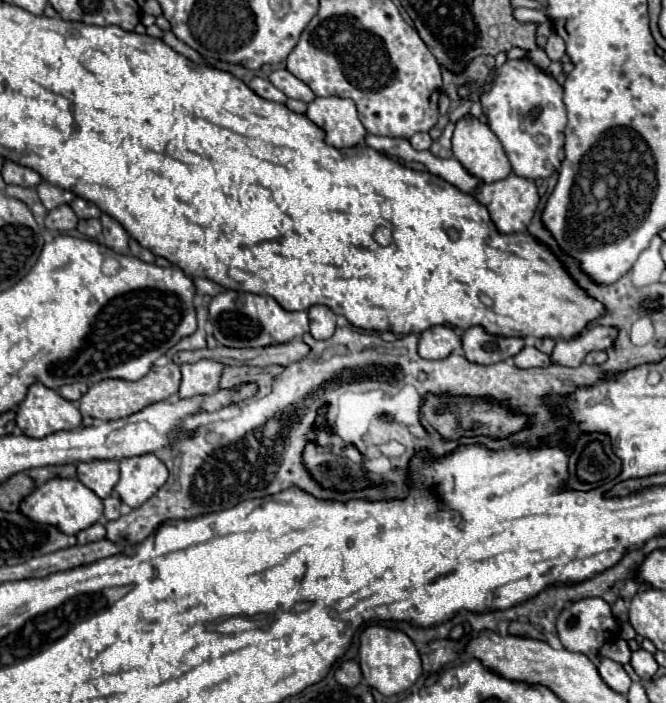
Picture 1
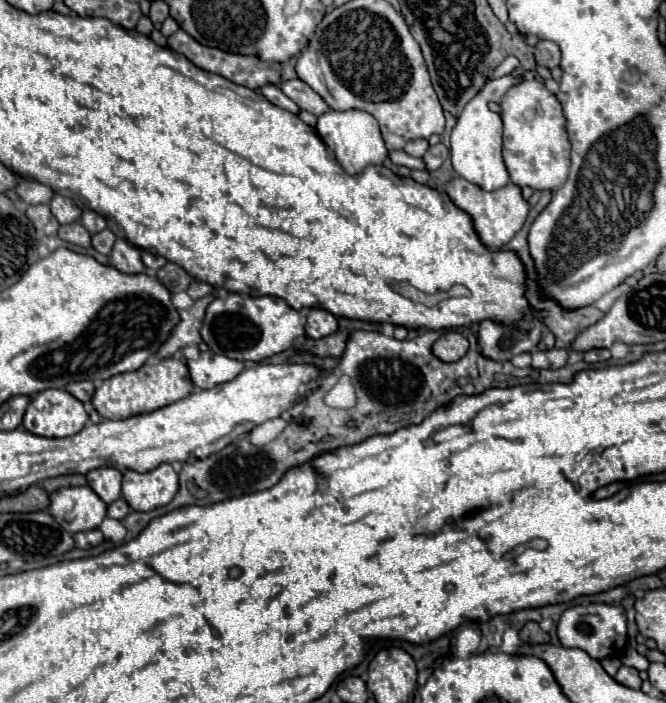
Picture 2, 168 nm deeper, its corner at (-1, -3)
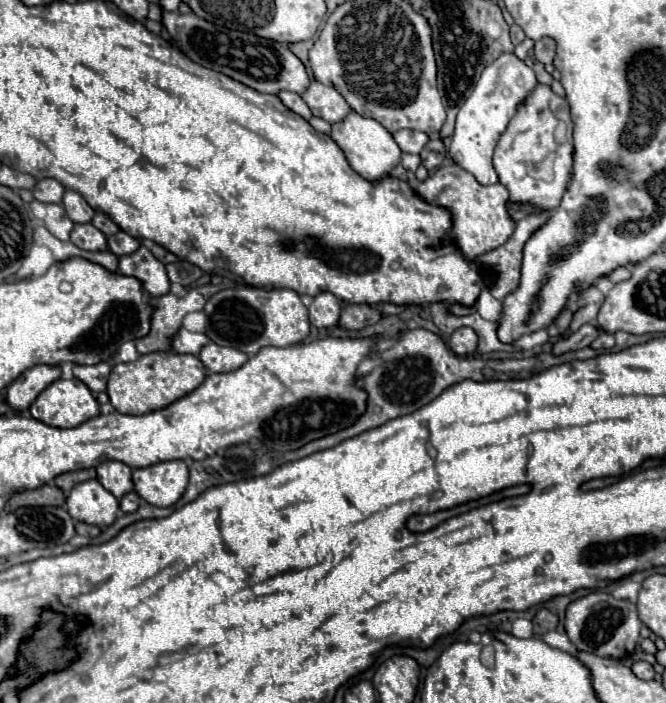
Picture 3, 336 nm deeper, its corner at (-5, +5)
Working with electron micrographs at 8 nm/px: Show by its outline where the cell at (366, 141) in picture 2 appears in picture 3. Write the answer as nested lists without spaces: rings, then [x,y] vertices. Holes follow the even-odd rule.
[[[351,111],[341,123],[333,123],[331,125],[331,137],[333,141],[341,147],[341,151],[345,153],[349,165],[365,179],[369,181],[379,181],[381,177],[389,175],[391,169],[399,163],[401,157],[401,149],[397,147],[393,135],[375,119],[357,115],[355,111]]]

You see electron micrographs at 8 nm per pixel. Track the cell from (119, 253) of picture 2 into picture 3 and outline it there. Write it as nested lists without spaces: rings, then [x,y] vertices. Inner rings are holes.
[[[143,245],[137,251],[133,251],[133,255],[123,255],[119,259],[119,273],[141,279],[143,289],[153,297],[169,293],[171,283],[167,279],[165,265],[157,261],[153,253]]]

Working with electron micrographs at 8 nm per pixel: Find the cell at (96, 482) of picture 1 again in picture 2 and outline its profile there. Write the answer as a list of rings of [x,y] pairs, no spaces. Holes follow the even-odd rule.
[[[99,467],[87,473],[89,487],[105,501],[113,503],[121,497],[121,471],[113,467]]]

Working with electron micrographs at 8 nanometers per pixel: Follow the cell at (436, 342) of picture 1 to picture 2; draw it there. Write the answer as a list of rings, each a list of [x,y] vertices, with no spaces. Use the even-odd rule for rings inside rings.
[[[447,331],[443,333],[437,343],[433,345],[433,353],[441,359],[441,361],[457,361],[461,359],[469,349],[469,341],[457,333],[457,331]]]

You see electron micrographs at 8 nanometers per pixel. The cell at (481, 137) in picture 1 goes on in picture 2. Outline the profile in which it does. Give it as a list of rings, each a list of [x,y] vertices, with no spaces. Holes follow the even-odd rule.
[[[503,75],[499,79],[489,79],[483,89],[465,105],[463,113],[459,115],[453,133],[451,133],[451,163],[457,175],[467,179],[469,183],[481,187],[483,191],[495,191],[509,183],[509,175],[505,171],[505,163],[501,157],[501,135],[503,135],[503,121],[501,115],[489,109],[489,99],[503,99],[505,93],[525,81],[523,75]]]

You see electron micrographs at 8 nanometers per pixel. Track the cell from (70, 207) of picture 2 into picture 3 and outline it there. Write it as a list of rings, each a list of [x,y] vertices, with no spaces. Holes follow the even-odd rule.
[[[65,191],[63,207],[73,223],[89,223],[95,215],[95,211],[85,203],[85,199],[75,191]]]

